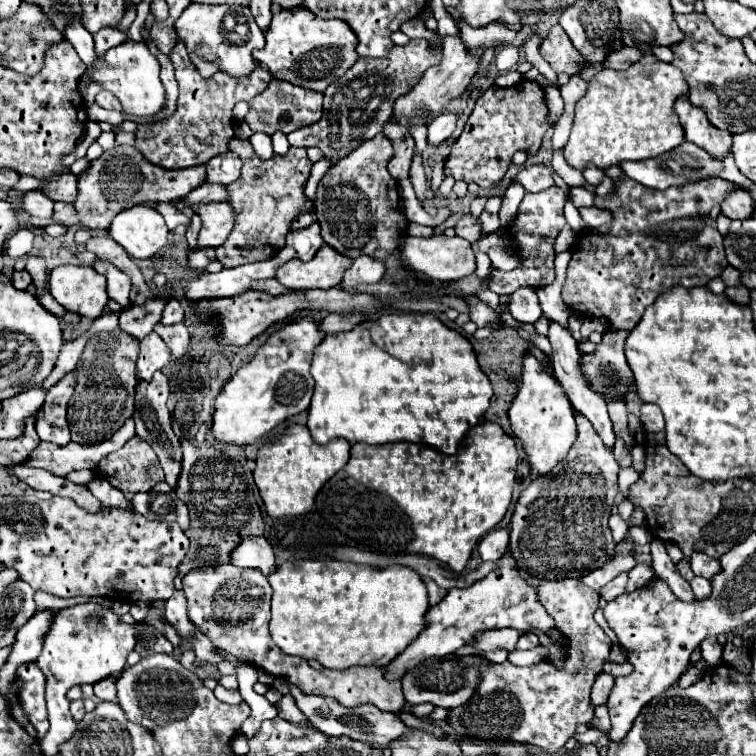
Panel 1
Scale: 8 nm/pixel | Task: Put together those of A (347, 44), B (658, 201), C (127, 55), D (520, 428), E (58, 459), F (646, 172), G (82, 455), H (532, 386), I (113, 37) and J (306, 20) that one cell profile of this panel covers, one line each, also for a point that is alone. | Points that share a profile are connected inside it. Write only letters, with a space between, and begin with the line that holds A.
A J
B
C
D H
E G
F
I

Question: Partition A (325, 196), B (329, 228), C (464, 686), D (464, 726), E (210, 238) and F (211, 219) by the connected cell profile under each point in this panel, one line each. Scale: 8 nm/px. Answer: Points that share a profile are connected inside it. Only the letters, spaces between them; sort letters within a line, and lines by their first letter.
A B
C
D
E F

